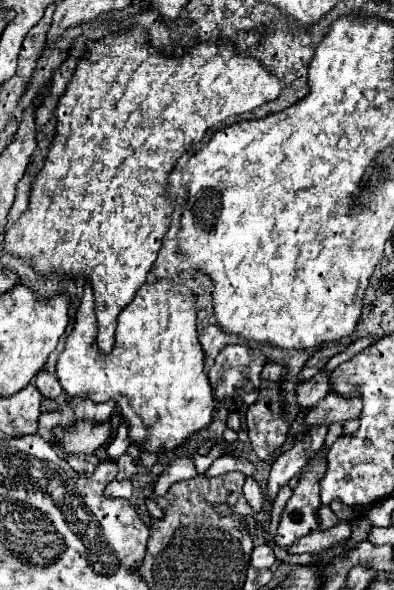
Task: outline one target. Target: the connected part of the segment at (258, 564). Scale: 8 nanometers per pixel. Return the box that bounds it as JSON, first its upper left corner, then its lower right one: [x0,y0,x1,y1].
[250,545,276,569]

